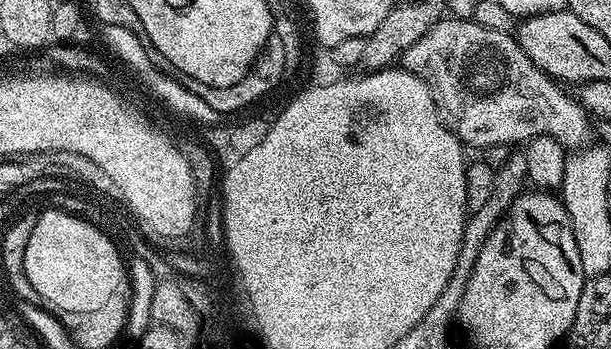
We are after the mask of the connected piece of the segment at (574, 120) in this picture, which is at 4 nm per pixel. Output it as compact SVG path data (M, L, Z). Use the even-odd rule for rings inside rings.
M442 18L417 42L401 55L402 67L417 74L429 86L443 123L463 141L464 145L484 150L487 147L507 144L522 145L535 136L548 136L561 142L564 148L582 148L592 139L593 120L571 96L551 77L546 76L521 50L518 39L499 28L478 24L478 19L456 20Z

